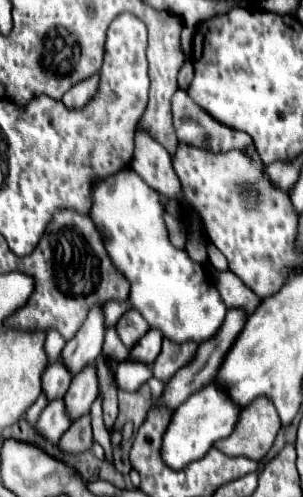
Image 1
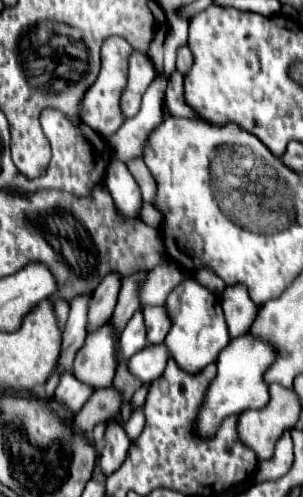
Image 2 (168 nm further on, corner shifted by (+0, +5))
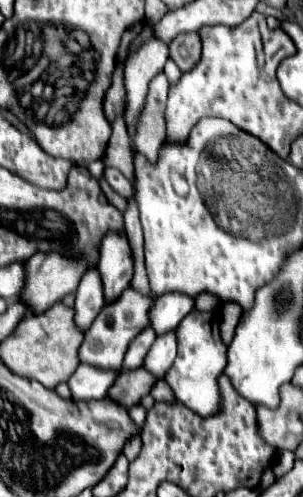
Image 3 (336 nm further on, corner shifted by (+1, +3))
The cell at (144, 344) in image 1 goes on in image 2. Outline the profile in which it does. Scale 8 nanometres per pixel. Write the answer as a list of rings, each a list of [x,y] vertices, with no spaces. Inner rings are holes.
[[[144,306],[142,308],[146,330],[148,330],[148,342],[150,344],[162,344],[172,322],[170,314],[166,314],[166,306]]]

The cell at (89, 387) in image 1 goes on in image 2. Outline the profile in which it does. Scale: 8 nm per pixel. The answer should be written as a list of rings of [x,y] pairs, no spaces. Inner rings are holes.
[[[106,322],[104,326],[92,330],[74,358],[74,376],[92,388],[112,386],[118,368],[116,342],[118,332],[112,322]]]

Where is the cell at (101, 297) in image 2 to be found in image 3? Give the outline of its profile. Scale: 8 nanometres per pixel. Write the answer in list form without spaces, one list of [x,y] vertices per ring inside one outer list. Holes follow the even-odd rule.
[[[117,232],[105,236],[101,242],[101,264],[97,264],[97,270],[103,282],[105,302],[111,304],[111,300],[117,300],[129,286],[133,276],[133,260],[125,236],[117,236]]]

